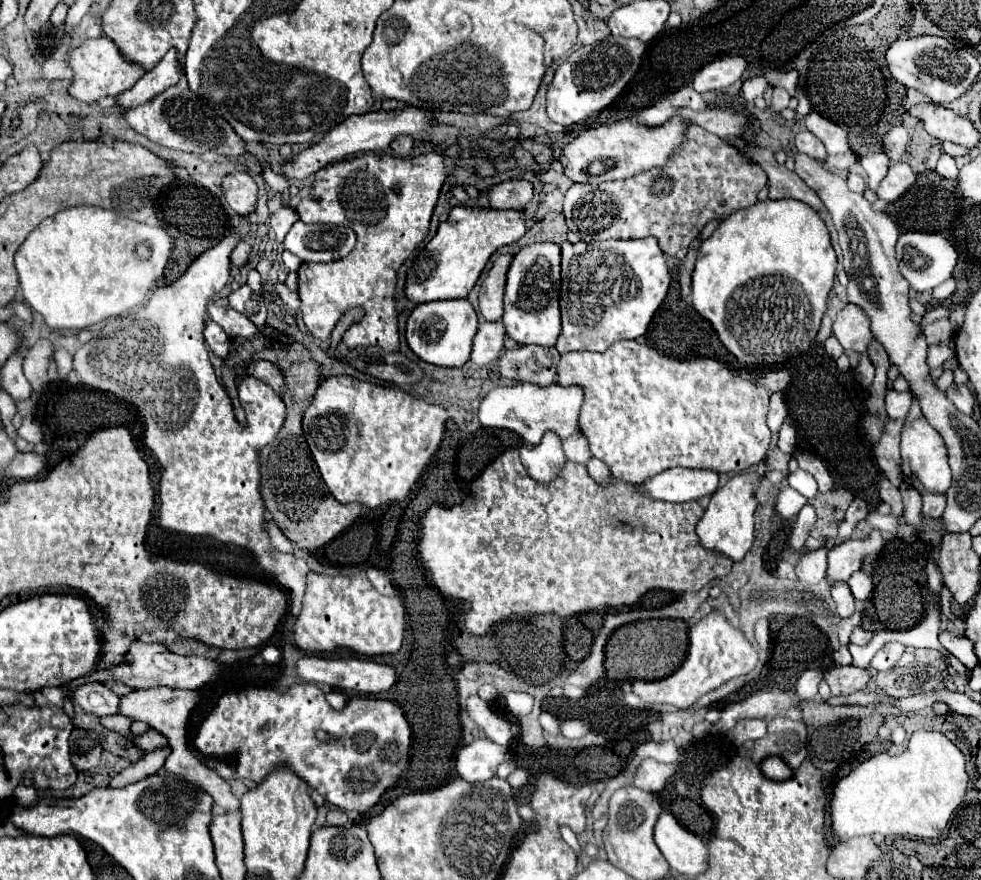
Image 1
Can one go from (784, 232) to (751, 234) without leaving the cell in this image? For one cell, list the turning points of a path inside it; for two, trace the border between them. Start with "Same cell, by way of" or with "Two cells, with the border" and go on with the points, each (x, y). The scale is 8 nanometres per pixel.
Same cell, by way of (767, 233)

